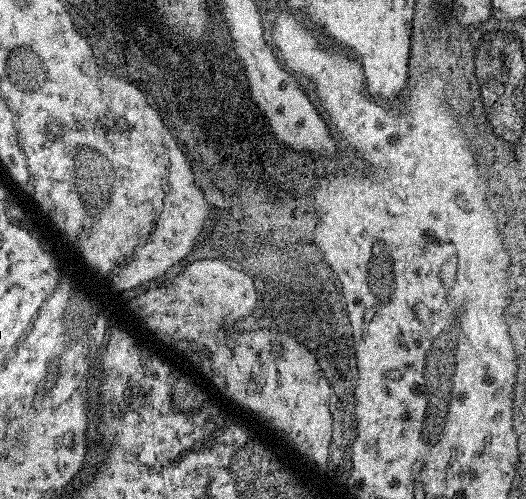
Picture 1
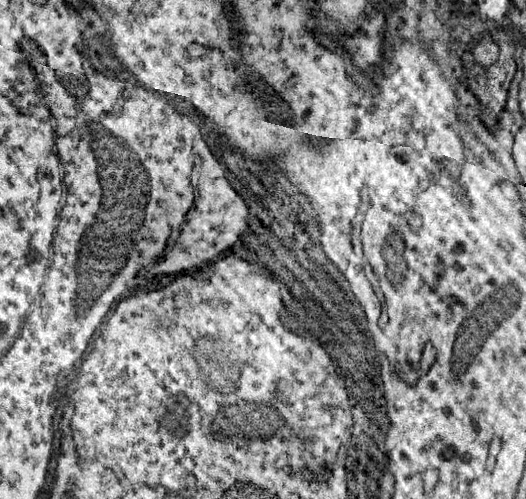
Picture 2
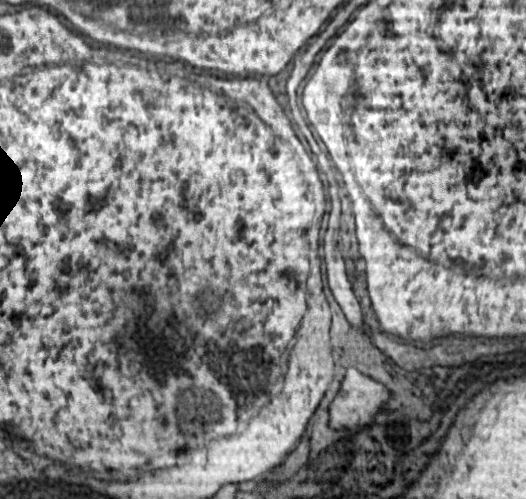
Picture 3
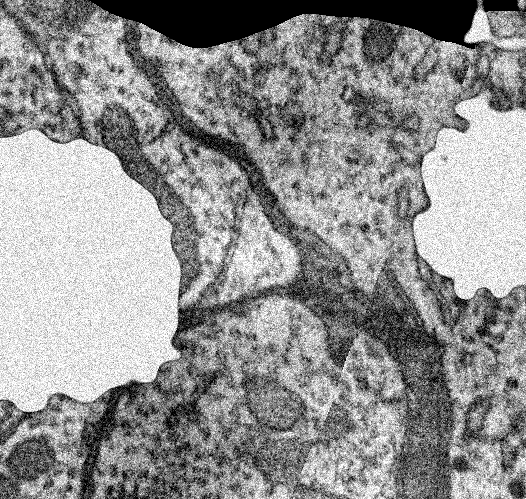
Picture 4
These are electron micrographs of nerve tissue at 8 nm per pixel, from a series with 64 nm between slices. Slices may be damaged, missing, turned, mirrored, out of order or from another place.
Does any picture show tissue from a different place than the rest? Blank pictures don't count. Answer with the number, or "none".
3

